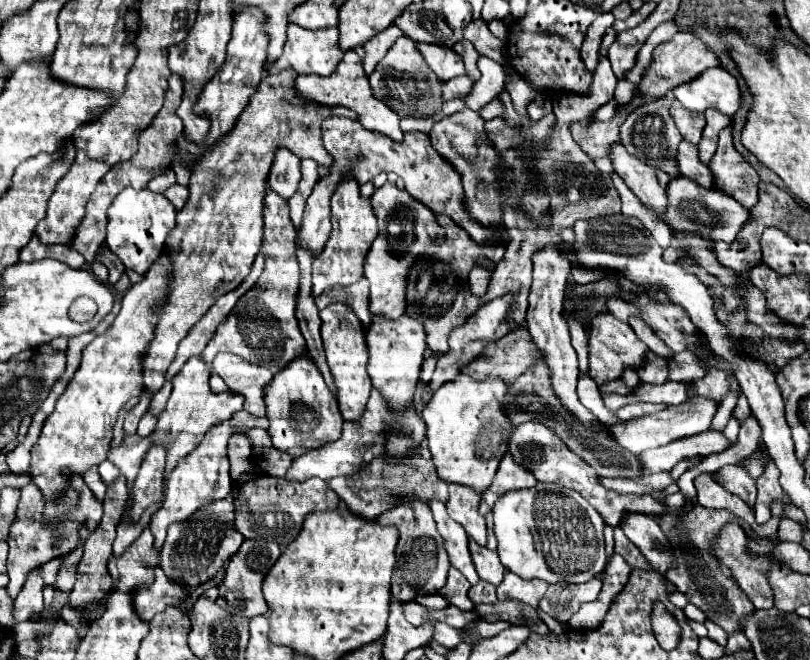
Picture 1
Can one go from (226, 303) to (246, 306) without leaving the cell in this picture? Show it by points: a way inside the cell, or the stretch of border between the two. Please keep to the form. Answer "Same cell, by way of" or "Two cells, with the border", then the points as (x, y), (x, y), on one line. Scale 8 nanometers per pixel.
Two cells, with the border (211, 340), (215, 336), (218, 326), (226, 320), (227, 315), (232, 311), (236, 302), (250, 288), (256, 285), (263, 271)

